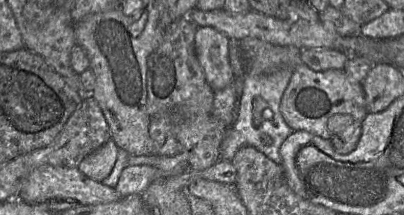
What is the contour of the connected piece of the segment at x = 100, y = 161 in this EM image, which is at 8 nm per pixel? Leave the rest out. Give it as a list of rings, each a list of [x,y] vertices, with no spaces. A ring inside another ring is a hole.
[[[110,139],[100,148],[86,156],[77,169],[86,177],[102,182],[112,171],[118,156],[118,147]]]

